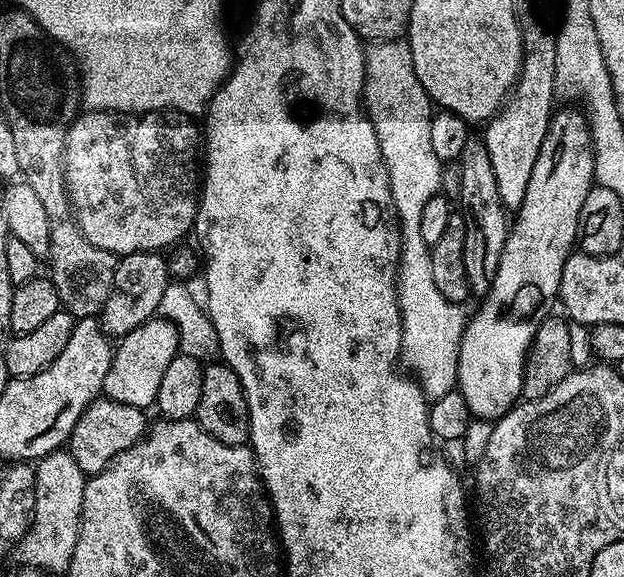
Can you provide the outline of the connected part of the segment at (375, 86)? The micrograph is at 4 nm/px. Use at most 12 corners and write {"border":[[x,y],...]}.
{"border":[[405,40],[365,55],[365,113],[401,227],[401,357],[426,399],[457,385],[462,303],[419,215],[441,188],[435,113]]}

